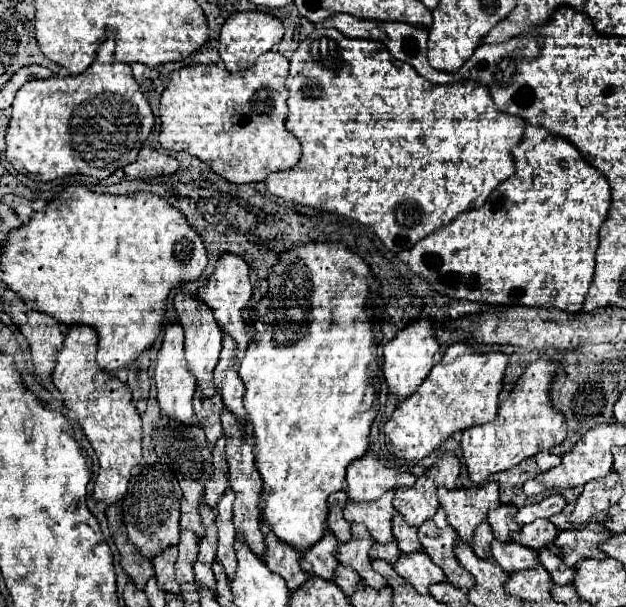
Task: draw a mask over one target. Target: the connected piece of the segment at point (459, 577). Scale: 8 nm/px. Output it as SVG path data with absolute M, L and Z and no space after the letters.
M439 508L435 516L431 520L425 520L417 530L423 550L435 564L439 564L439 568L443 568L447 582L461 590L469 590L473 586L473 576L457 562L453 554L453 544L459 540L459 536L447 524L447 514L443 508Z

